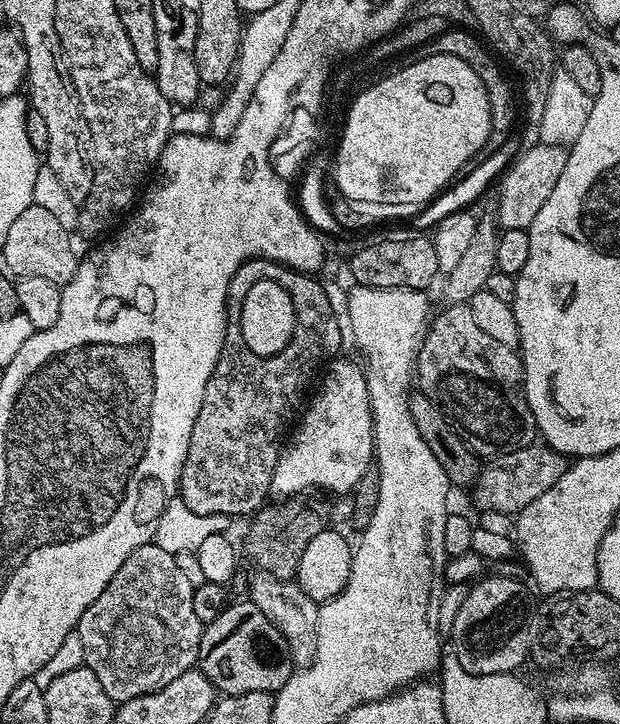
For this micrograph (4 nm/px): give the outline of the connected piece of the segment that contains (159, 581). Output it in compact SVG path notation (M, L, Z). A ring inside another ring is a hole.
M155 542L134 550L134 554L122 562L118 574L110 578L110 586L94 598L76 625L75 635L82 642L83 667L94 670L98 682L102 682L102 690L106 690L117 705L162 690L162 686L174 682L174 678L197 667L205 624L194 614L194 580L180 569L180 563Z

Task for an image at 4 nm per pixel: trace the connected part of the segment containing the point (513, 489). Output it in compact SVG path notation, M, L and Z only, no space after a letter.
M533 442L526 448L519 448L489 459L481 467L470 491L476 499L477 509L517 514L549 490L567 471L569 465L569 461L561 452L555 452L543 443Z

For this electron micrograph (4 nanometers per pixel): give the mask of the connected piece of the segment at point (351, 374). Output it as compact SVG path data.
M333 359L323 373L320 393L312 405L303 409L294 431L281 447L280 457L274 466L271 495L276 498L295 498L307 493L307 488L325 488L328 492L351 493L356 483L374 464L374 441L372 438L372 399L368 397L368 378L365 369L352 360Z

